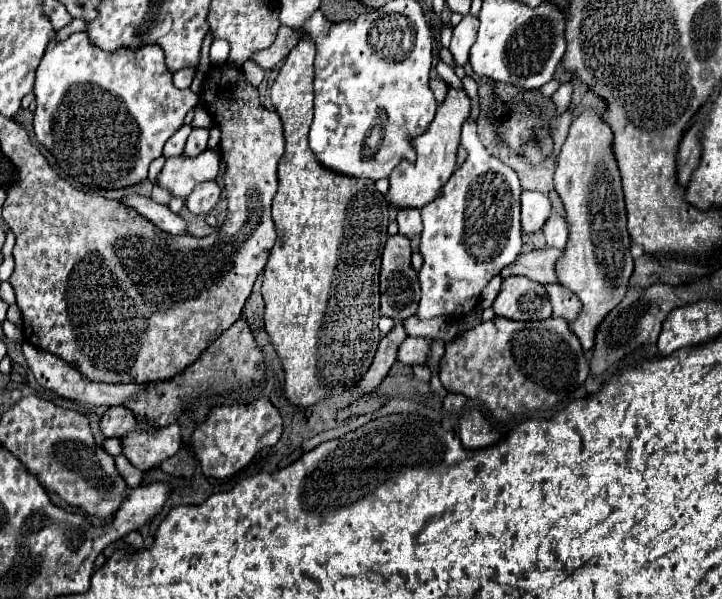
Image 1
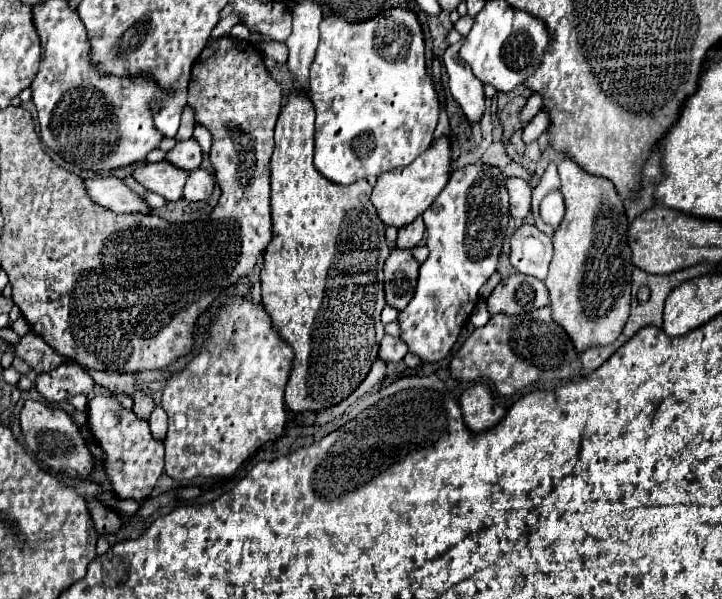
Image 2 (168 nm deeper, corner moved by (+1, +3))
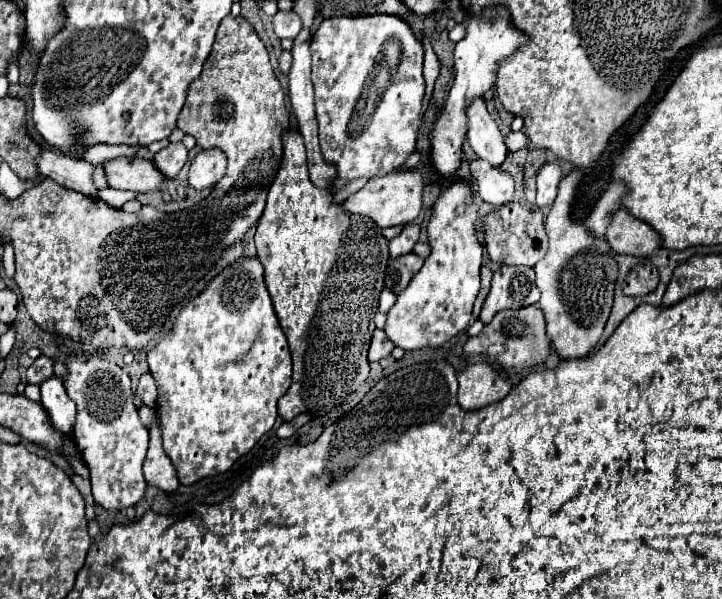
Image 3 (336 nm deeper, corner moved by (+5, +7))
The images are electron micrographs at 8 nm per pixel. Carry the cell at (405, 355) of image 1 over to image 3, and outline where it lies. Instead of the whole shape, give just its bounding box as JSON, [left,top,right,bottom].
[369,330,393,362]

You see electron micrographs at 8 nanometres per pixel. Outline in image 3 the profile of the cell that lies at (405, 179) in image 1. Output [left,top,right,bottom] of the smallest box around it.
[345,168,425,228]

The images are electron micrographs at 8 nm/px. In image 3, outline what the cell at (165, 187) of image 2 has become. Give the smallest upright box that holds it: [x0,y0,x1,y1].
[105,158,167,192]

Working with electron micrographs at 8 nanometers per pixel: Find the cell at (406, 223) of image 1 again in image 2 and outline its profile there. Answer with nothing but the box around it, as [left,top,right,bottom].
[395,218,425,250]

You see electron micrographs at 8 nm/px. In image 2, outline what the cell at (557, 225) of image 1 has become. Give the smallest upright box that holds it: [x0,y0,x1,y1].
[541,190,565,228]

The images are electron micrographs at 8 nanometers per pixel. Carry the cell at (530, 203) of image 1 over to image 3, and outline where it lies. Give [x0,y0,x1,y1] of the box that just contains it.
[471,160,515,206]

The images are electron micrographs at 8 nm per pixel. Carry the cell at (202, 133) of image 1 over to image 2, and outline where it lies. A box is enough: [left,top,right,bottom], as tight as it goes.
[165,138,201,172]

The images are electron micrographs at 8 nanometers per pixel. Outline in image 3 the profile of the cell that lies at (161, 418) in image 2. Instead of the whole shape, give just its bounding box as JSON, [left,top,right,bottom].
[143,416,179,492]

